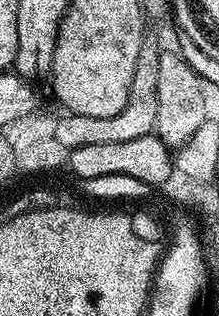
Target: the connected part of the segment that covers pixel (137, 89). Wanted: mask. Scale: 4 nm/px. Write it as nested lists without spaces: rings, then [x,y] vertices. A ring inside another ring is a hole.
[[[152,39],[141,42],[139,59],[135,63],[135,79],[131,83],[131,91],[123,111],[119,115],[111,115],[107,119],[83,118],[77,113],[69,113],[61,117],[55,127],[52,140],[62,145],[65,149],[78,149],[91,147],[94,143],[127,143],[127,139],[148,137],[156,130],[157,116],[159,115],[159,59],[162,50]],[[81,125],[85,125],[81,129]]]

